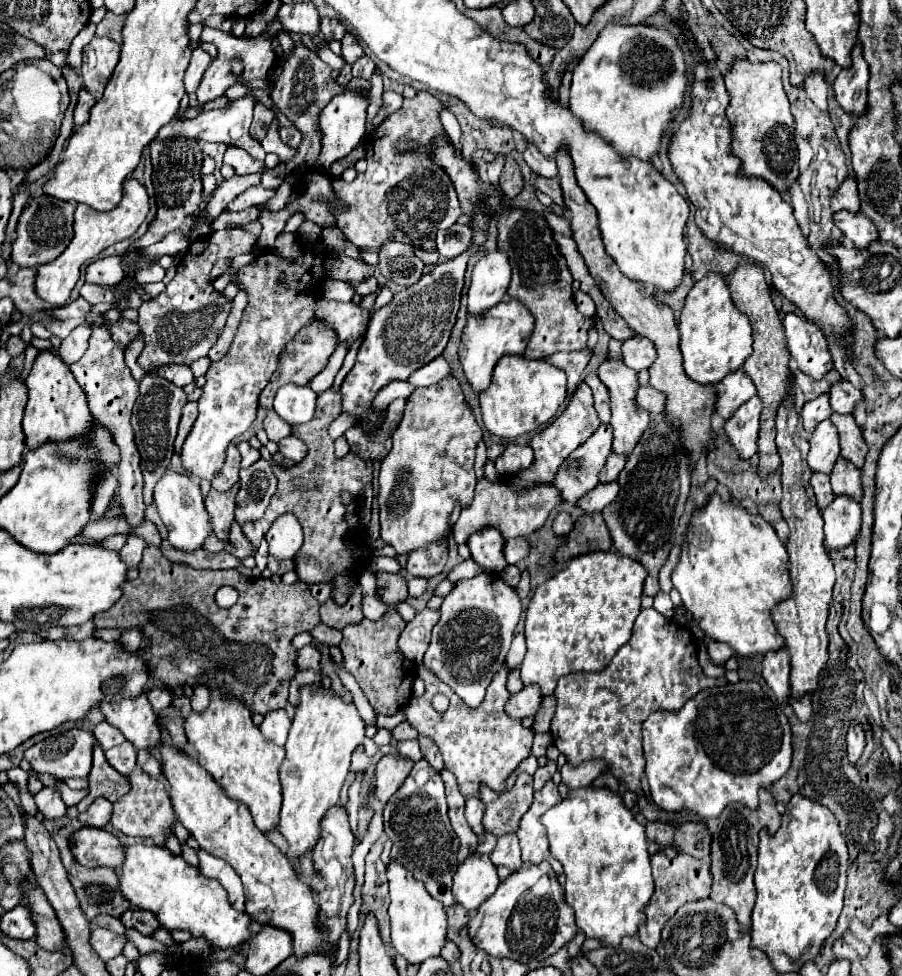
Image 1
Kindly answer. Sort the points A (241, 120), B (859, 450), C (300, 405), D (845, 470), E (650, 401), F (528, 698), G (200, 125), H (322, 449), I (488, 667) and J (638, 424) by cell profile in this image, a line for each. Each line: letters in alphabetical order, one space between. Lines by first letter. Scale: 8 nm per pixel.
A G
B
C
D
E
F
H
I
J

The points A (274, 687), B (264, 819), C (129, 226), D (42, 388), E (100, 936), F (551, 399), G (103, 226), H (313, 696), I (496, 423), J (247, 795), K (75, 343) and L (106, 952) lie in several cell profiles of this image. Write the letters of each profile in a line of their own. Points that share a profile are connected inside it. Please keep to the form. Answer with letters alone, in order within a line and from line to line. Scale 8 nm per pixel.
A
B J
C G
D
E L
F I
H
K

